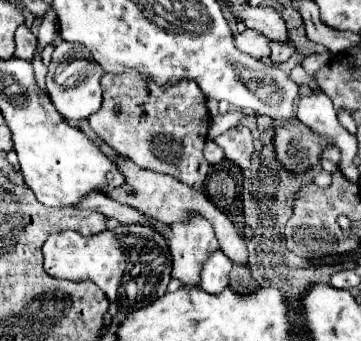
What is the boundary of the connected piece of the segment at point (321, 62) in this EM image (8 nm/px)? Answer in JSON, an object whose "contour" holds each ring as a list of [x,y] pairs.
{"contour":[[[310,54],[310,56],[304,56],[304,58],[302,58],[300,66],[302,66],[310,76],[314,76],[320,68],[324,68],[324,66],[328,64],[328,60],[330,60],[330,54]]]}

